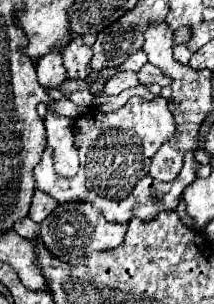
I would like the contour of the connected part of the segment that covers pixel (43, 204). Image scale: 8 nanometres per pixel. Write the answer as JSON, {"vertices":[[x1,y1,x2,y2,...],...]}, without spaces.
{"vertices":[[35,191,35,195,33,195,33,203,31,203,31,211,29,211,29,217,31,217,33,221,41,223,43,219,47,219,49,213,55,211,57,205,59,205,59,203,57,203,53,197,47,197,45,193]]}

